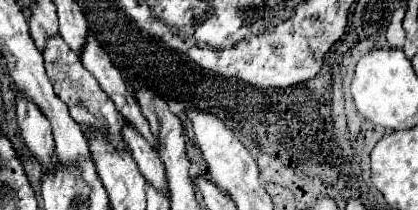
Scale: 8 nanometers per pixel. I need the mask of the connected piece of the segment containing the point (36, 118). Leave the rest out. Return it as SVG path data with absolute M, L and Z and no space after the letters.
M23 94L17 96L17 122L27 148L43 164L43 172L51 172L55 168L51 122L43 116L39 106Z

